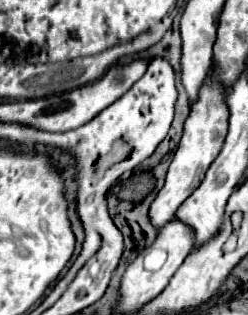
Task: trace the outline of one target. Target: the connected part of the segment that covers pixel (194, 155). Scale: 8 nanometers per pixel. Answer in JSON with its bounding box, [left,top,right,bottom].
[149,77,229,229]

